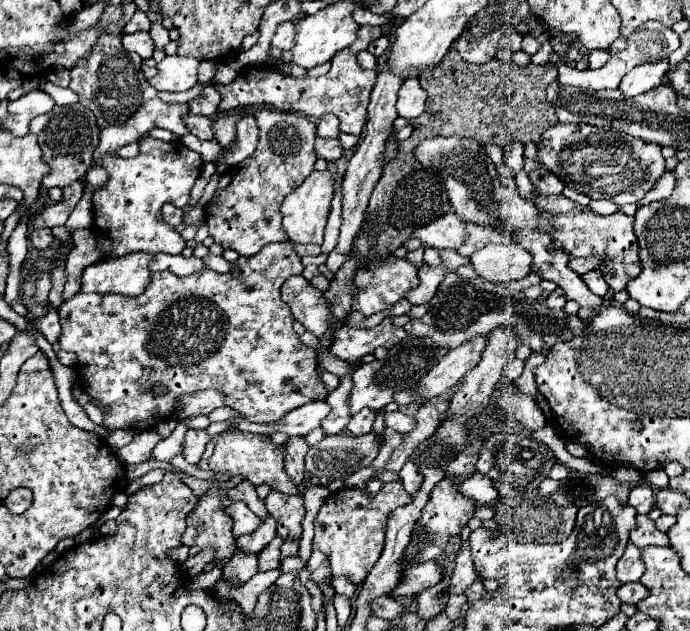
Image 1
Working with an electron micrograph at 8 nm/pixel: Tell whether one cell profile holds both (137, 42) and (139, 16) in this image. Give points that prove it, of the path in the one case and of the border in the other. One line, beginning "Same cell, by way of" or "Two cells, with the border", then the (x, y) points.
Two cells, with the border (123, 34), (132, 34), (138, 31), (149, 31)

